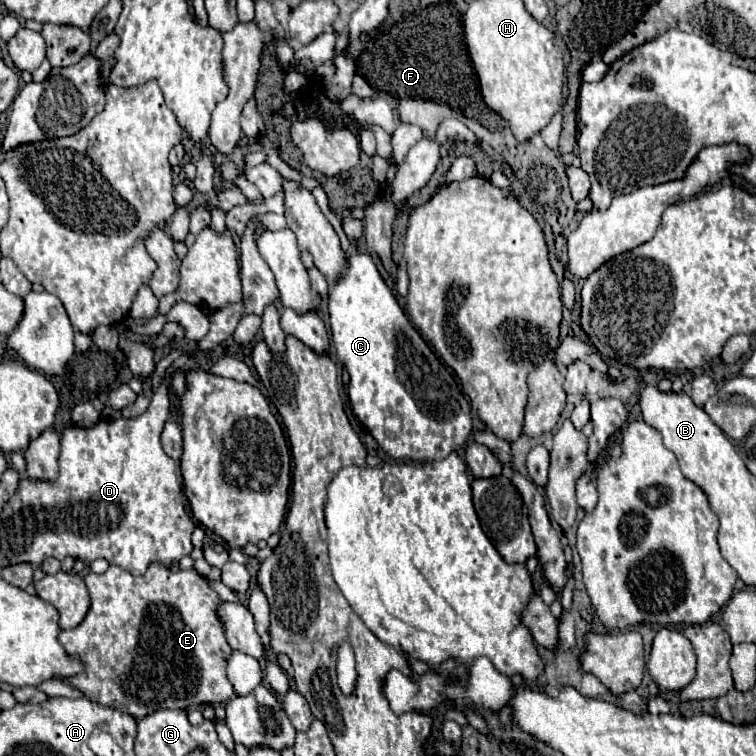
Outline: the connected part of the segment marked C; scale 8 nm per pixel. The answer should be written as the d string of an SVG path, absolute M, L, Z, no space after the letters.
M354 252L346 258L346 272L334 284L330 284L328 312L332 344L336 348L338 360L350 374L350 408L376 438L380 448L392 458L410 458L414 462L442 460L452 450L460 450L472 432L468 400L464 398L450 370L440 362L440 358L422 340L418 330L410 324L368 252Z

